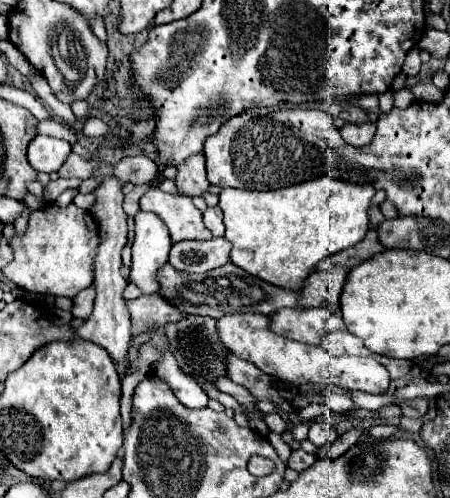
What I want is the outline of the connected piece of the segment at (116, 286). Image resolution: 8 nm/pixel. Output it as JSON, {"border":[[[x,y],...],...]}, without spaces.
{"border":[[[96,157],[102,165],[94,171],[94,175],[102,175],[104,177],[104,183],[94,191],[98,195],[96,199],[96,205],[90,209],[92,215],[96,217],[98,221],[98,227],[100,231],[104,231],[104,239],[98,247],[98,255],[96,255],[96,261],[94,261],[94,267],[96,267],[96,301],[94,301],[94,311],[92,315],[80,325],[74,329],[74,333],[86,341],[92,341],[100,347],[104,347],[108,351],[108,355],[112,357],[114,363],[120,363],[120,361],[126,361],[126,353],[128,353],[128,345],[130,345],[130,317],[128,317],[128,311],[126,311],[126,301],[122,299],[122,291],[126,289],[126,279],[122,277],[120,273],[120,267],[122,267],[122,259],[120,259],[120,251],[122,247],[126,245],[126,213],[122,209],[122,183],[112,177],[112,165],[106,163],[102,157]]]}

